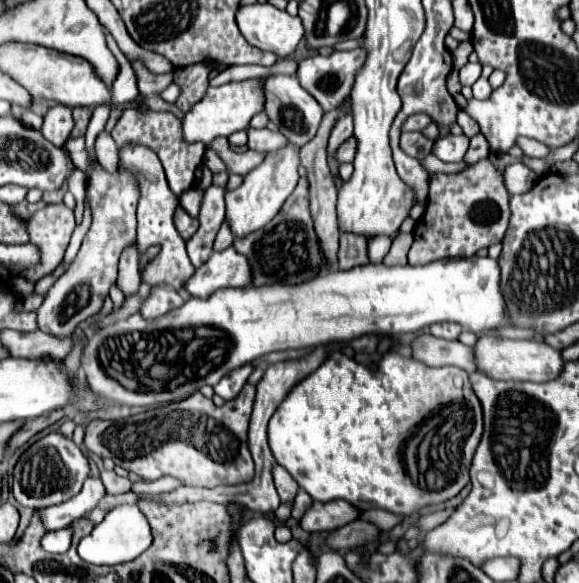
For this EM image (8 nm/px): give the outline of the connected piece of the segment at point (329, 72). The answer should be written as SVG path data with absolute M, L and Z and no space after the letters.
M347 50L347 52L333 52L329 56L309 56L303 58L299 62L299 70L297 70L297 78L301 82L301 86L321 104L321 108L325 112L339 108L351 92L353 86L353 70L357 70L357 66L361 66L361 50Z

